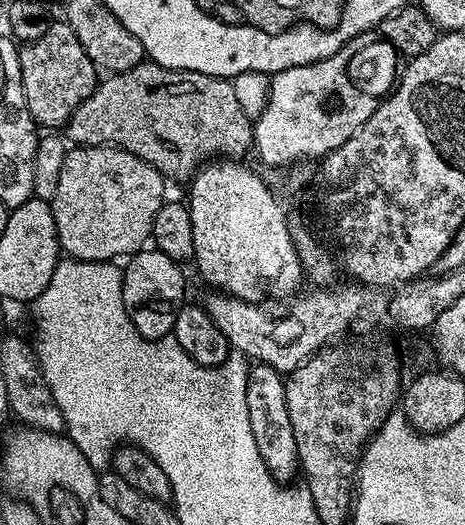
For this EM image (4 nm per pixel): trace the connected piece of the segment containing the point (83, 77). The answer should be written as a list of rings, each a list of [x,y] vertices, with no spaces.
[[[59,19],[57,23],[48,24],[45,35],[36,41],[28,41],[19,49],[19,67],[21,69],[21,83],[25,91],[25,103],[31,112],[31,118],[35,120],[36,126],[46,128],[51,131],[58,130],[66,126],[68,119],[89,99],[91,92],[95,90],[97,84],[97,66],[91,62],[89,55],[85,55],[85,47],[77,43],[77,35],[73,35],[73,27],[69,27],[67,22]]]

